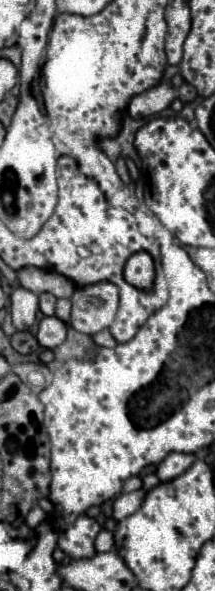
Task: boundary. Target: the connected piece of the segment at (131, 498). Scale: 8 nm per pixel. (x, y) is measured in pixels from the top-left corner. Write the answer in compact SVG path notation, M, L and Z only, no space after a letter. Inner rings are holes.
M137 489L137 491L133 491L133 493L123 493L123 495L119 495L119 497L115 499L115 503L113 503L113 519L115 519L115 521L121 521L121 519L125 519L127 515L133 515L133 513L141 507L145 495L147 495L145 489Z

